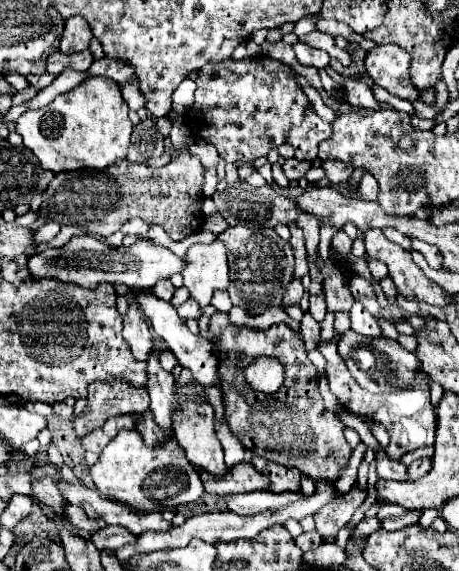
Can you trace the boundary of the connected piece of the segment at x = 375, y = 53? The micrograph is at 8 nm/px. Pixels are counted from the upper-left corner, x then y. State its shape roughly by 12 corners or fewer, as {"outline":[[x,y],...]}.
{"outline":[[377,46],[365,58],[373,82],[393,96],[417,100],[409,54]]}

